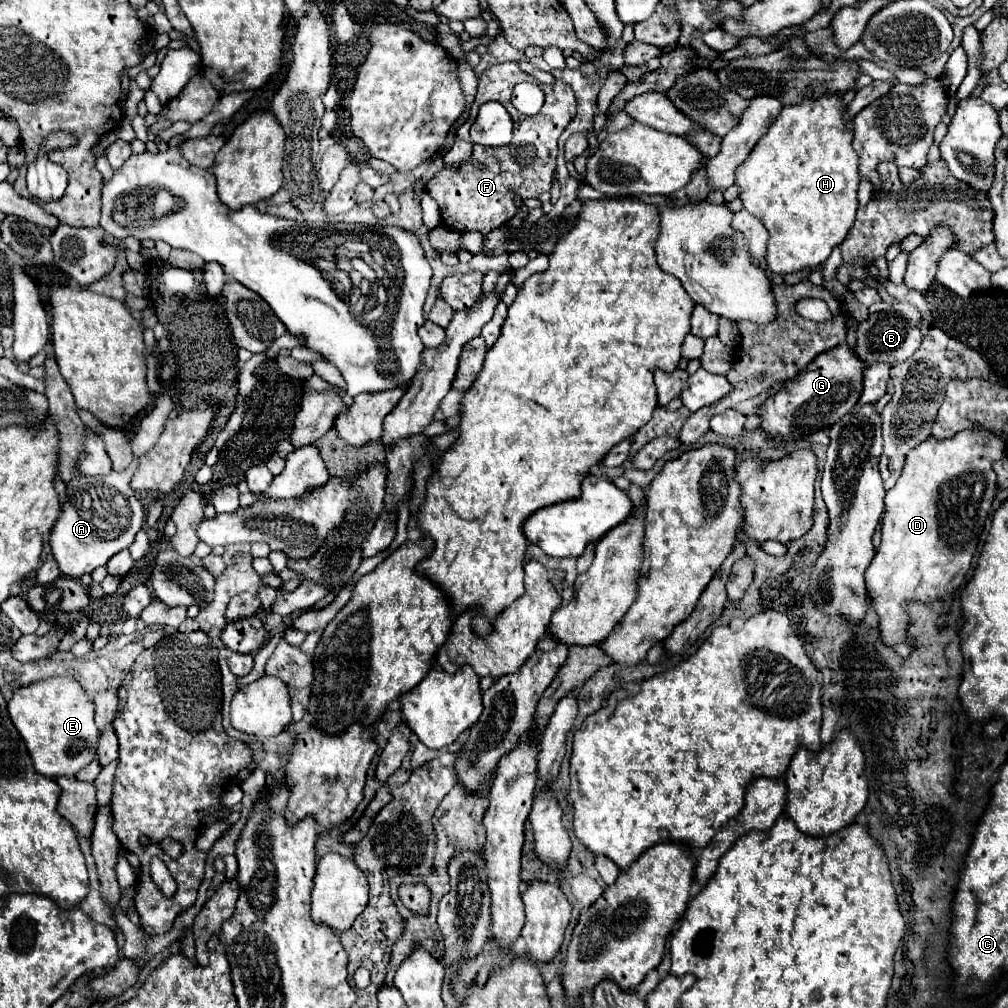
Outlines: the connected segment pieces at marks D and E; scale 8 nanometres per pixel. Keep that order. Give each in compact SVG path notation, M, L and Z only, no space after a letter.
M977 426L961 430L949 440L935 440L933 436L929 436L925 442L921 442L907 454L897 484L885 494L881 546L877 548L877 554L865 572L865 584L873 598L873 608L881 618L879 630L885 644L893 646L903 658L909 652L905 644L905 628L909 626L909 618L903 604L907 600L931 602L935 598L943 598L947 606L951 604L953 592L963 584L965 574L971 568L973 554L985 526L985 516L995 498L997 476L993 470L993 462L1005 456L1005 446L1005 440L993 430Z
M59 676L21 686L9 700L7 710L39 774L49 778L73 776L95 758L99 732L93 722L93 702L77 680Z

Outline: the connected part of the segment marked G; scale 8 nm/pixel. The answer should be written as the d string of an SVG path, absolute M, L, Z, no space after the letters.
M839 344L829 352L821 352L821 356L817 356L817 360L813 360L813 364L805 368L805 372L789 380L789 384L785 384L785 388L781 388L777 396L771 396L763 404L763 408L759 410L761 428L771 438L775 438L775 434L781 434L783 440L787 440L791 438L791 434L805 436L835 424L859 402L863 390L863 374L865 362L847 344Z

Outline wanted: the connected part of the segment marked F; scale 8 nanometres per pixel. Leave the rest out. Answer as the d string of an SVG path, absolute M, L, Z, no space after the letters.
M505 62L505 64L487 68L483 76L479 78L479 88L477 88L477 96L471 106L469 118L457 130L457 132L469 132L479 106L489 100L497 100L507 108L515 124L511 144L497 146L497 148L473 144L473 154L469 160L461 162L457 168L445 166L425 186L429 196L439 204L441 222L449 230L479 232L485 236L493 228L505 226L515 216L517 212L515 196L521 196L521 200L539 198L543 192L549 192L551 188L555 158L557 158L557 140L559 140L559 134L569 124L569 120L575 116L577 102L575 102L571 86L557 80L553 86L547 86L543 90L545 102L541 112L537 116L523 116L511 104L511 92L519 80L533 82L535 78L531 74L521 72L519 64L515 62Z

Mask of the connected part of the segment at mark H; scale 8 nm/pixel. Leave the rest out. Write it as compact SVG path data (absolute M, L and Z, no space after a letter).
M835 94L835 96L819 96L819 98L803 98L799 104L793 104L793 106L785 106L781 110L781 114L775 118L775 122L769 126L769 130L761 136L761 140L753 146L749 158L737 168L735 176L737 176L737 186L741 188L741 200L743 200L743 206L747 212L751 212L753 216L757 216L765 228L769 230L769 244L767 244L767 268L771 272L777 272L777 274L789 274L789 272L797 272L797 270L803 270L803 268L817 268L819 264L823 264L833 246L841 244L845 238L847 238L847 232L849 228L853 226L853 220L855 220L855 212L857 212L857 188L859 188L859 158L857 158L857 152L853 150L853 120L845 120L845 112L847 112L847 106L843 102L843 96L841 94Z

